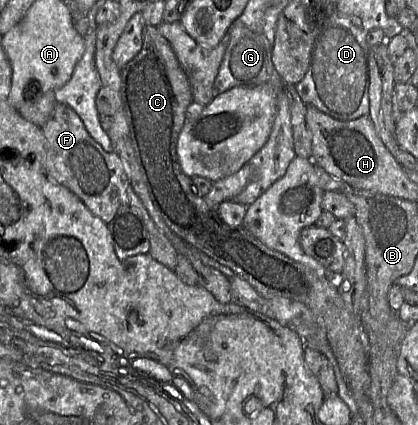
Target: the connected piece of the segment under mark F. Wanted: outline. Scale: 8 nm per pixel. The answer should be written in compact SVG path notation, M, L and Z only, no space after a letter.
M57 103L41 130L46 139L44 171L51 180L68 188L93 215L106 224L112 221L120 207L130 206L130 182L123 160L115 151L106 152L89 135L82 120L71 107Z

